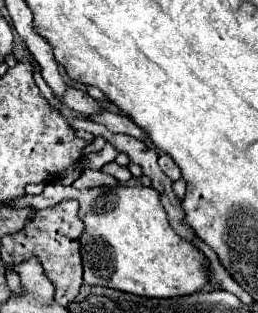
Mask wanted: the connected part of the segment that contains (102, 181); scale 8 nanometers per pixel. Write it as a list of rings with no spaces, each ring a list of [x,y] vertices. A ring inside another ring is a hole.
[[[87,169],[87,171],[83,171],[83,173],[79,175],[79,179],[73,181],[71,185],[73,185],[75,189],[93,189],[93,187],[103,187],[103,185],[115,187],[117,183],[119,183],[119,181],[117,181],[115,177],[105,175],[103,171],[91,171],[91,169]]]

